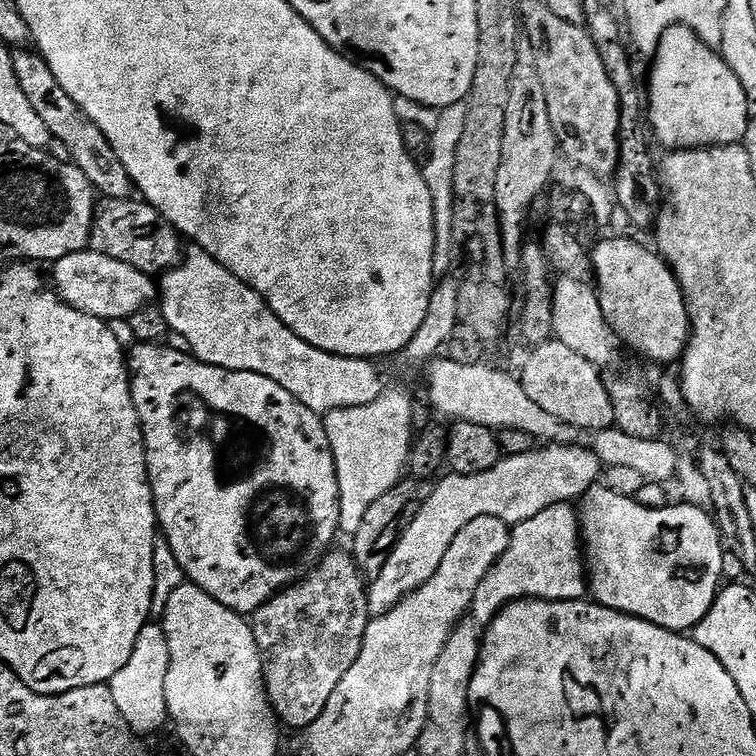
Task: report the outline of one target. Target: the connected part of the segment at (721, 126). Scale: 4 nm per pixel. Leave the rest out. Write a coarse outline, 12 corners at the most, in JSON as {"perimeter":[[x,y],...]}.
{"perimeter":[[689,28],[664,31],[646,84],[664,150],[743,141],[748,95]]}

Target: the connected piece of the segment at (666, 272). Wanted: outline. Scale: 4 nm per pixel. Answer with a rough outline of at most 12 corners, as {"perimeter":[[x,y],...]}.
{"perimeter":[[636,240],[591,249],[602,314],[625,349],[672,366],[688,347],[671,268]]}

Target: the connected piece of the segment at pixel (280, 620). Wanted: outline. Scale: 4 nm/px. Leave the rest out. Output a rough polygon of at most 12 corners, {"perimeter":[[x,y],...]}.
{"perimeter":[[347,551],[250,616],[281,725],[308,729],[370,619]]}

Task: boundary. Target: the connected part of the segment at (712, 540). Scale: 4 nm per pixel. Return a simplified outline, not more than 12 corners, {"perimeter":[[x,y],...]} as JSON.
{"perimeter":[[599,486],[578,501],[595,603],[684,634],[726,547],[711,511]]}

